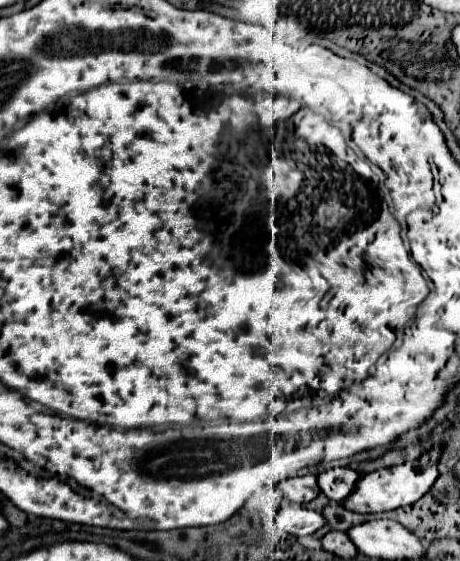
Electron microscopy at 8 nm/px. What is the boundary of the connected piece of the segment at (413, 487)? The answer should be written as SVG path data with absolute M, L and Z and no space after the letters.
M434 445L430 451L420 455L420 459L406 461L402 465L394 465L394 467L386 467L386 469L378 469L374 473L368 473L356 483L354 493L350 497L346 497L340 505L348 507L350 511L356 511L356 513L382 513L382 511L392 511L392 509L414 503L438 479L438 475L440 475L440 471L438 471L440 455L442 455L442 447Z

